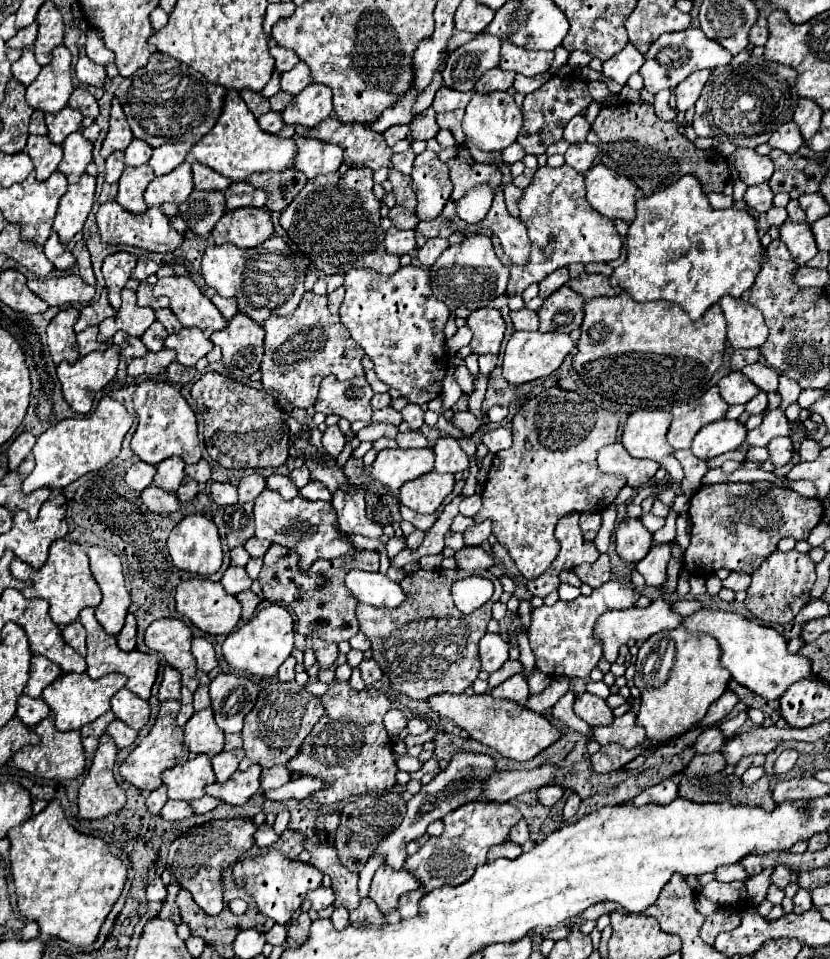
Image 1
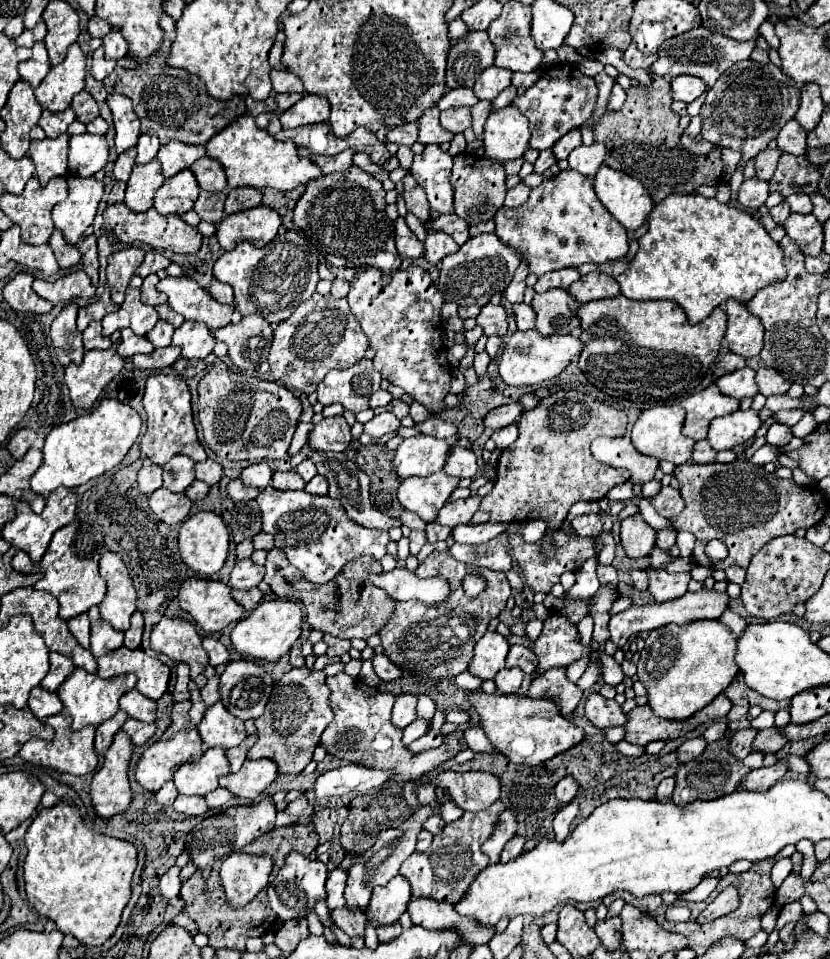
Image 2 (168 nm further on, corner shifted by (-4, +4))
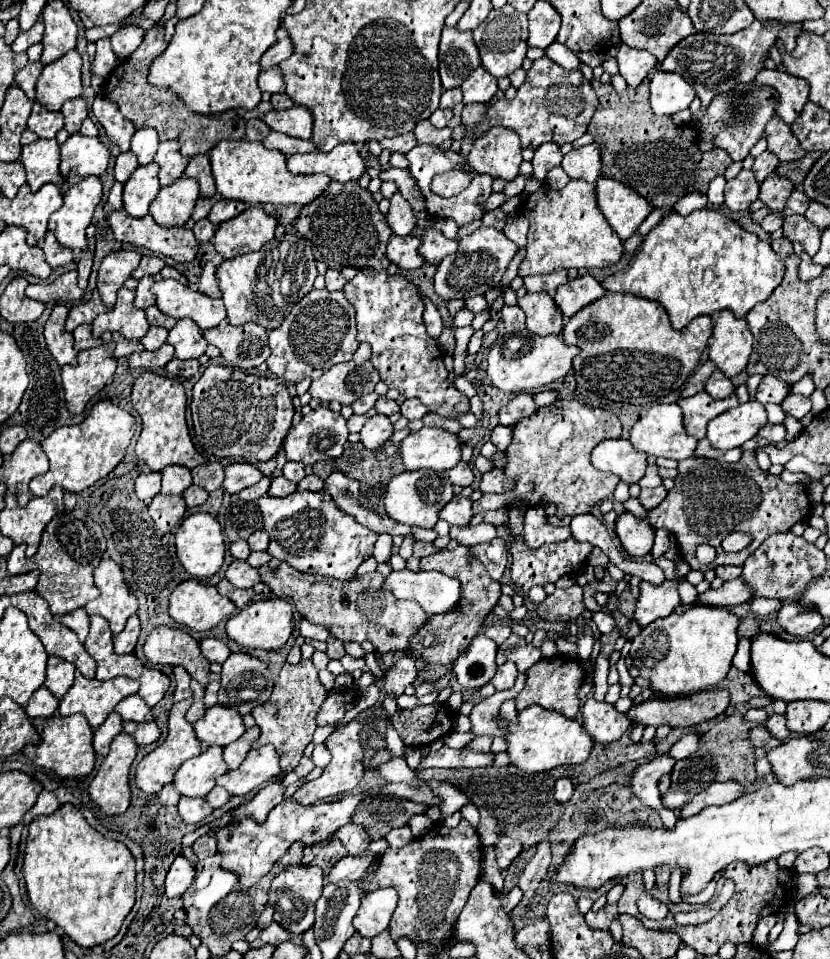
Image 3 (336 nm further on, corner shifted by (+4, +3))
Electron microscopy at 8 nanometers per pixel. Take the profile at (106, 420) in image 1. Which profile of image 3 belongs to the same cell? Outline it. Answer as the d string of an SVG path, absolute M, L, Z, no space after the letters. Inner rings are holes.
M112 401L94 403L88 417L82 423L64 425L42 441L42 449L50 461L50 469L44 475L38 475L30 481L32 495L42 497L54 485L60 485L64 491L70 493L80 493L82 489L94 485L122 461L126 447L134 435L134 429L136 421L128 411L116 407Z

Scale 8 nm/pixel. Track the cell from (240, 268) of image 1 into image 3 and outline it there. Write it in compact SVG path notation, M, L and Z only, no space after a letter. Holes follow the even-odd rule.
M286 233L282 239L272 239L256 253L226 259L216 271L222 301L228 309L228 321L232 325L254 321L268 331L280 327L292 307L308 291L312 291L316 275L318 271L312 255L312 243L298 233Z

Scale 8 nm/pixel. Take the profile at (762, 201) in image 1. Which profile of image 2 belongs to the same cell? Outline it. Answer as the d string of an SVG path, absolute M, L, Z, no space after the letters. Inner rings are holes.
M754 176L754 178L744 178L736 202L746 208L760 208L764 206L766 198L768 198L768 182Z

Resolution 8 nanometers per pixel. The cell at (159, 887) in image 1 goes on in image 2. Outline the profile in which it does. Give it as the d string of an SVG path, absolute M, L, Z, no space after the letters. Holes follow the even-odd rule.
M172 866L162 878L160 878L160 890L162 890L162 896L166 898L176 898L178 892L182 888L182 880L180 880L180 868L178 866Z

